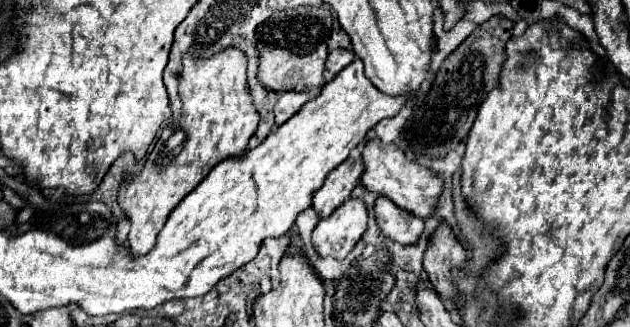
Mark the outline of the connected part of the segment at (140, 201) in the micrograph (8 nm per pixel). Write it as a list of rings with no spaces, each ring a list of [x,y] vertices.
[[[234,47],[220,51],[210,59],[184,55],[180,77],[180,99],[184,103],[182,117],[162,131],[144,169],[134,177],[124,179],[118,191],[118,203],[132,221],[128,245],[134,255],[146,255],[154,247],[156,235],[164,227],[170,211],[210,173],[216,163],[244,153],[248,139],[260,121],[248,91],[246,67],[248,57]]]

